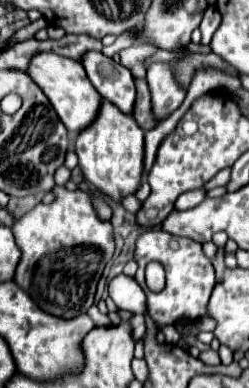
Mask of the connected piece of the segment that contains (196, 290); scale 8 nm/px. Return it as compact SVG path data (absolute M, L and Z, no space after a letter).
M150 229L144 231L134 249L134 259L138 261L138 271L134 275L136 283L144 289L144 267L148 261L158 261L166 269L166 287L160 293L152 293L148 287L146 293L146 311L156 323L158 329L166 325L178 325L178 323L194 323L202 317L208 317L208 299L214 289L214 267L210 259L202 251L202 243L190 241L186 237L174 237L162 229Z

